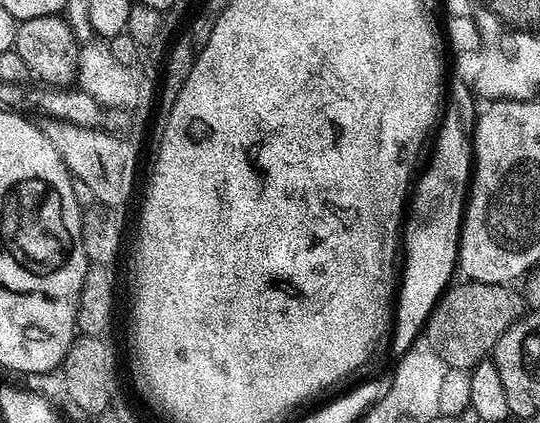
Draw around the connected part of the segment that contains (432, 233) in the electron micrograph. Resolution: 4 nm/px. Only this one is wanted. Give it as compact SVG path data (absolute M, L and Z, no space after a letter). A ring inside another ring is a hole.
M457 78L451 81L438 120L432 161L421 174L420 181L418 176L410 192L410 203L402 224L402 279L394 304L396 333L392 336L396 352L400 354L411 346L420 332L425 331L428 315L436 309L436 303L449 287L452 271L455 273L458 268L460 230L464 227L464 209L474 167L472 138L478 115L476 103L477 97L466 81Z

